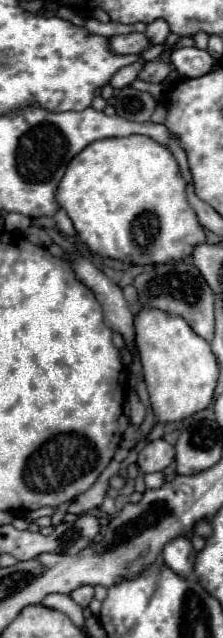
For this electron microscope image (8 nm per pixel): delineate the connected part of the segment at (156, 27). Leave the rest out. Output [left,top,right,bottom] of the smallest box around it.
[145,19,169,45]

